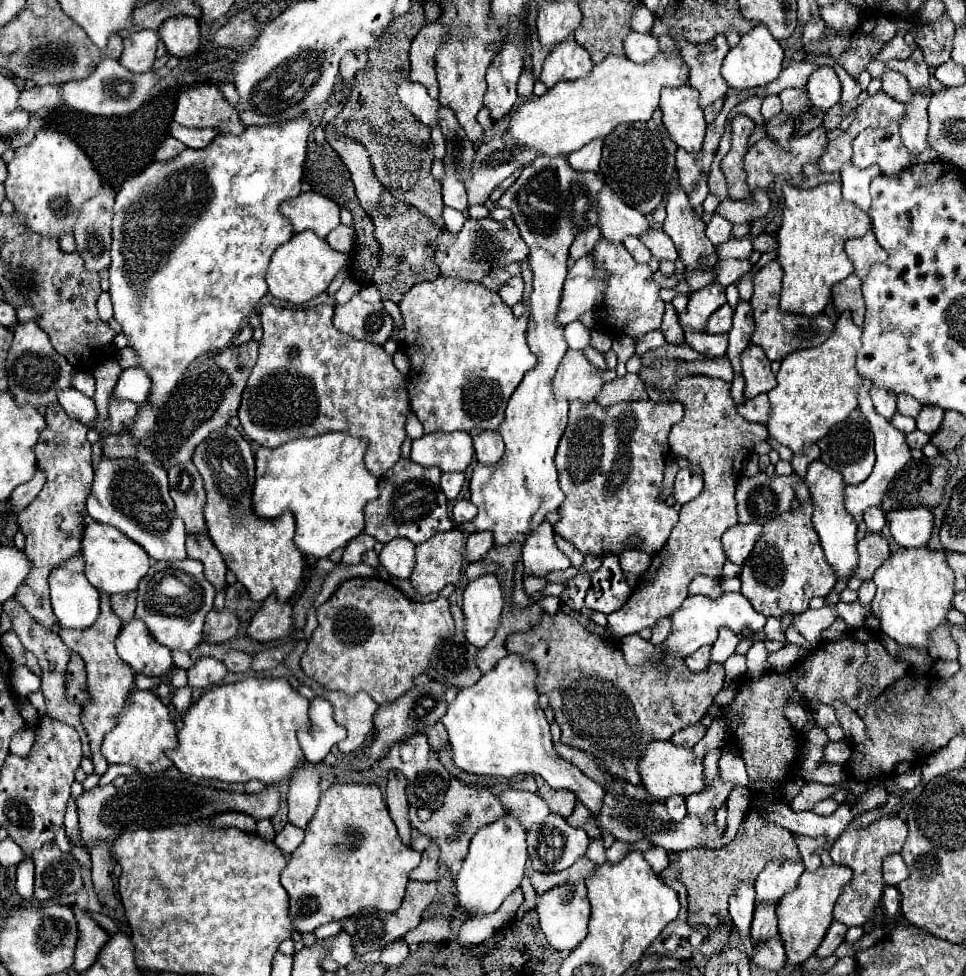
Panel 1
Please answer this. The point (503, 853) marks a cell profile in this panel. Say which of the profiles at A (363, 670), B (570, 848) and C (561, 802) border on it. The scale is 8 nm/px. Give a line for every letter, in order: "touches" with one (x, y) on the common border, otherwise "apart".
A: apart
B: touches (527, 843)
C: apart

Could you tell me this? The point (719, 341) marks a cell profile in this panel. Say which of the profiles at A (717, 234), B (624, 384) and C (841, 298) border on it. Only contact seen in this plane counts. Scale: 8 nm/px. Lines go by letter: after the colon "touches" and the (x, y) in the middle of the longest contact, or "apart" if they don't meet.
A: apart
B: apart
C: apart

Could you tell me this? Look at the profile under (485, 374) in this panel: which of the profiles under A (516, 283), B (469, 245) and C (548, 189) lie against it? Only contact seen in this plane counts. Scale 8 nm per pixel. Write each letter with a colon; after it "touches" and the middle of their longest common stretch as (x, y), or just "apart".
A: touches (503, 300)
B: touches (460, 279)
C: touches (524, 373)

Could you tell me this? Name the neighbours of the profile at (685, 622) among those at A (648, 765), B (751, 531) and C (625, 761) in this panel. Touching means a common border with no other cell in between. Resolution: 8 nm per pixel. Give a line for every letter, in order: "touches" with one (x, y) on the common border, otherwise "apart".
A: apart
B: apart
C: touches (674, 655)

